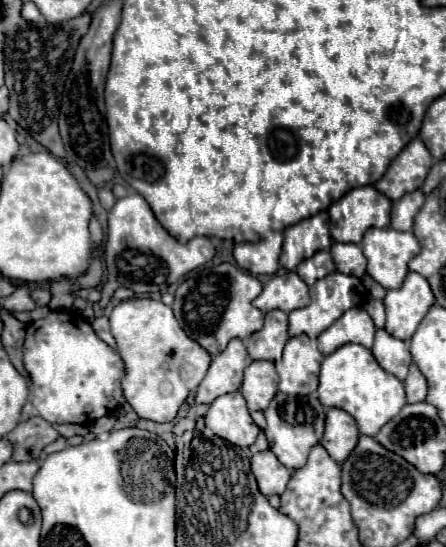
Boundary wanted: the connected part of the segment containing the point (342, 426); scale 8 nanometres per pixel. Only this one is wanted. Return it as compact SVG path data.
M328 408L326 410L326 424L324 424L324 436L320 444L326 448L326 452L342 464L348 454L354 450L358 440L358 426L356 420L344 412L342 408Z

